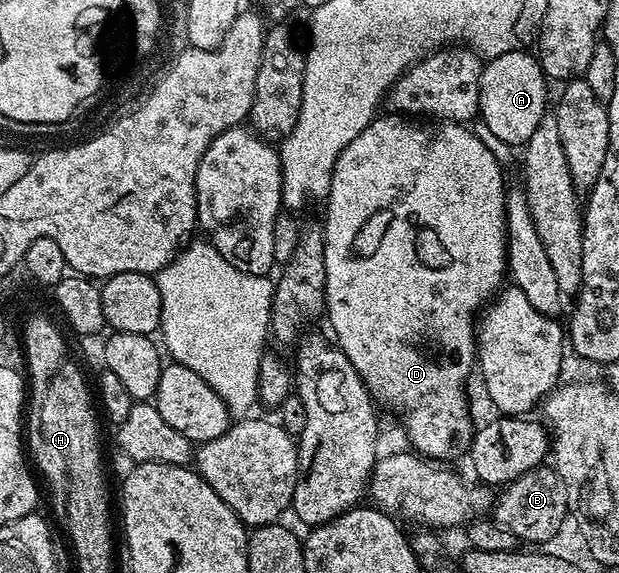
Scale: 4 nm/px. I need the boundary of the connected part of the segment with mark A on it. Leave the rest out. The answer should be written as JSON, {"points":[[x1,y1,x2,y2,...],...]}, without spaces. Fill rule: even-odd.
{"points":[[522,48,504,52,504,56,489,59,482,67,478,113,480,122,498,142,521,147,536,132,536,124,547,117,546,85,548,79,542,64,533,53,525,54]]}

